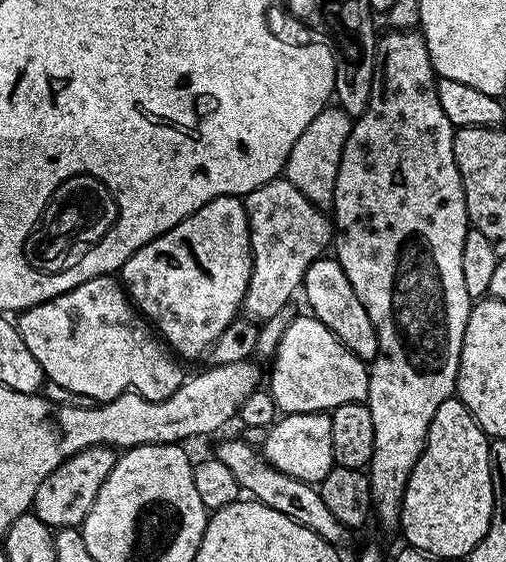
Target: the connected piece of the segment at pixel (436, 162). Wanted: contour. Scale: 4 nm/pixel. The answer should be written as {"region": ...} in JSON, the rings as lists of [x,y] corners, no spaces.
{"region":[[[418,30],[391,31],[384,39],[382,36],[378,40],[375,88],[365,113],[352,122],[349,141],[345,141],[345,149],[341,153],[341,169],[337,173],[333,204],[333,255],[338,259],[345,277],[349,277],[349,285],[353,285],[353,293],[357,293],[357,301],[365,305],[365,313],[369,313],[369,321],[373,321],[373,329],[377,333],[379,342],[377,357],[369,363],[367,377],[369,389],[365,400],[369,413],[373,413],[373,457],[369,464],[369,478],[374,518],[376,520],[379,518],[379,523],[385,530],[395,532],[398,532],[401,527],[405,489],[413,473],[413,465],[417,465],[427,444],[429,425],[437,409],[441,409],[443,402],[456,394],[455,382],[459,380],[461,345],[465,337],[465,325],[469,321],[469,313],[473,306],[469,293],[465,293],[465,276],[461,273],[461,245],[465,245],[469,224],[463,182],[459,176],[459,166],[453,157],[453,137],[456,128],[452,127],[449,117],[445,117],[445,109],[441,109],[441,101],[437,97],[435,88],[436,82],[435,67],[431,64],[427,42]]]}

